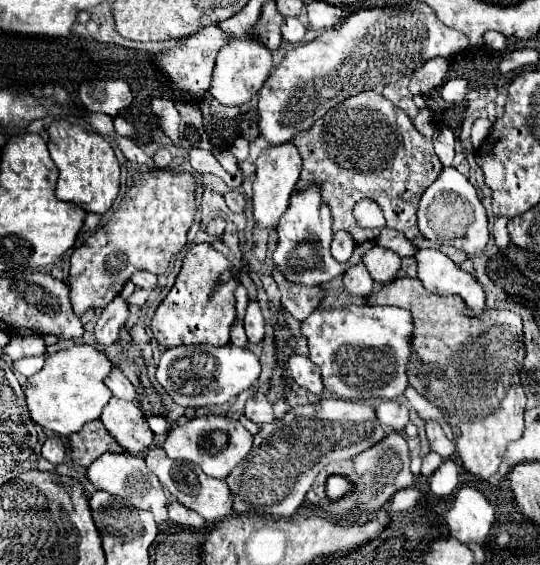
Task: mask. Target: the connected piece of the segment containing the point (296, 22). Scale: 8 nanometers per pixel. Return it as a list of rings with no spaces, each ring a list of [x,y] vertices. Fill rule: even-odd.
[[[286,19],[282,23],[282,37],[290,43],[300,43],[304,39],[304,33],[306,33],[306,27],[302,25],[300,19]]]

